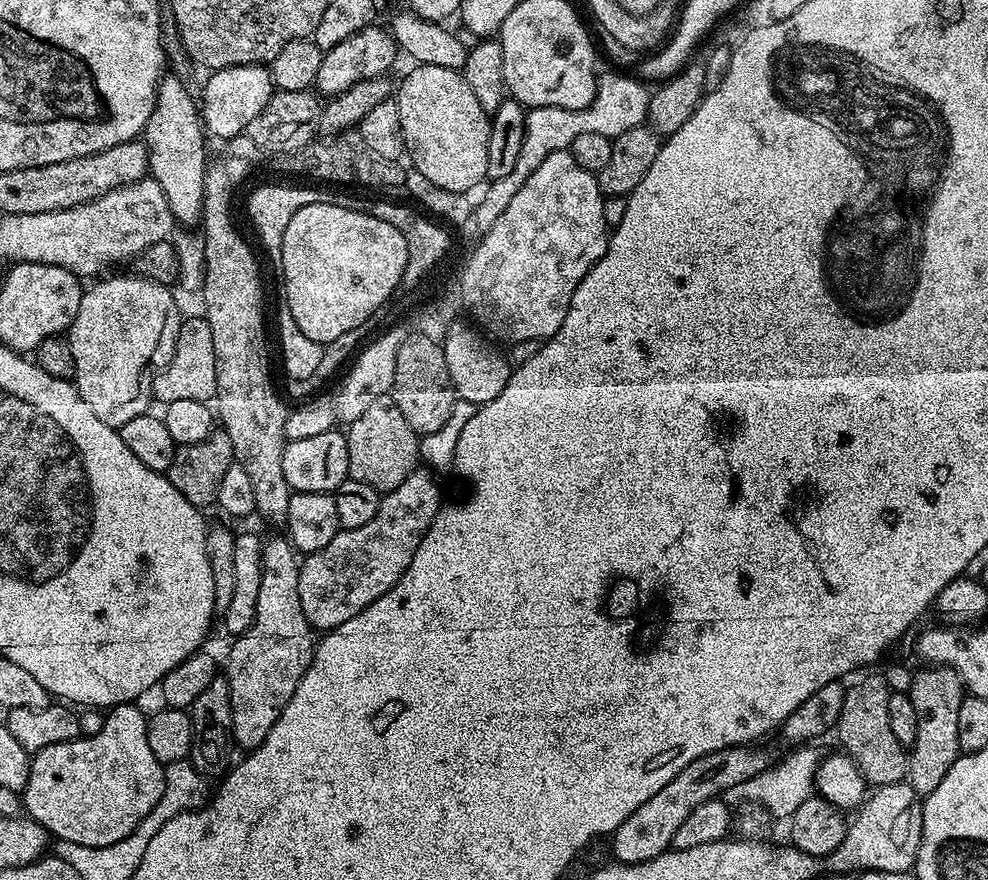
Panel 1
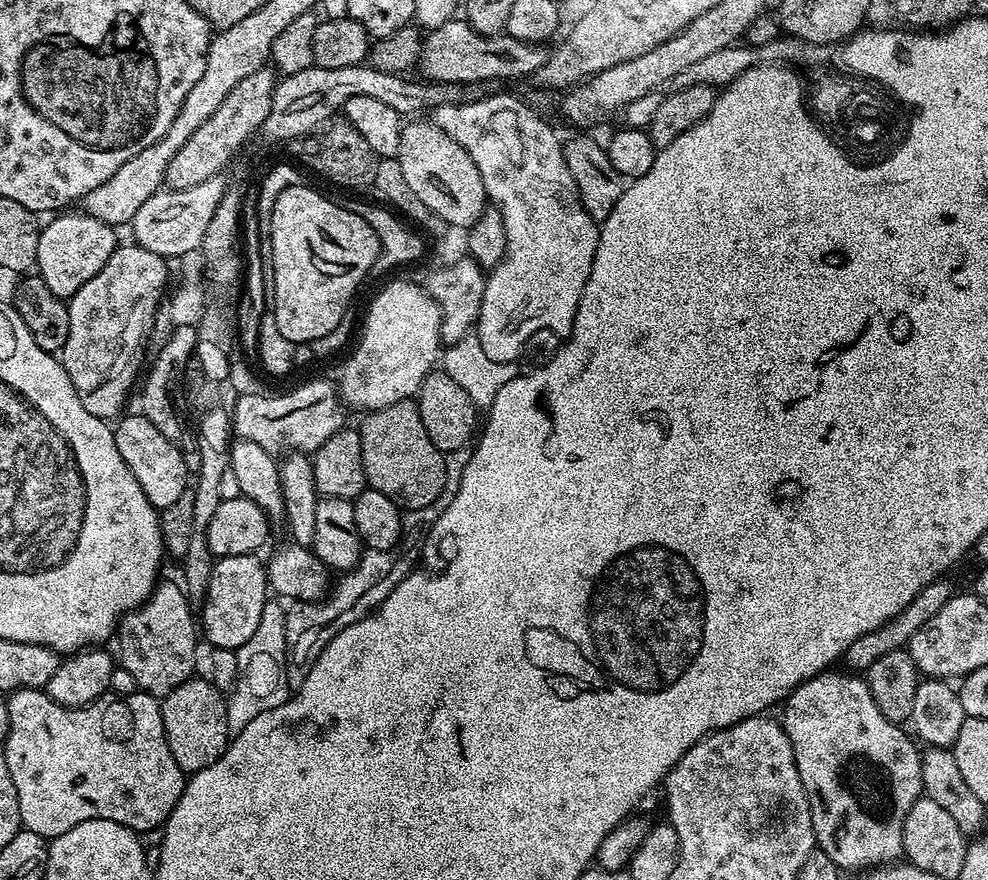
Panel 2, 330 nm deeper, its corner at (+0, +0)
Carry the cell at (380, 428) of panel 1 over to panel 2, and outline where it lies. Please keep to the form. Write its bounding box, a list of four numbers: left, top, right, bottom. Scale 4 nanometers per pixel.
[358,399,446,512]

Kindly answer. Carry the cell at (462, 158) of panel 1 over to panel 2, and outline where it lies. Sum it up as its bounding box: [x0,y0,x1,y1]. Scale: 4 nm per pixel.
[399,119,486,227]

